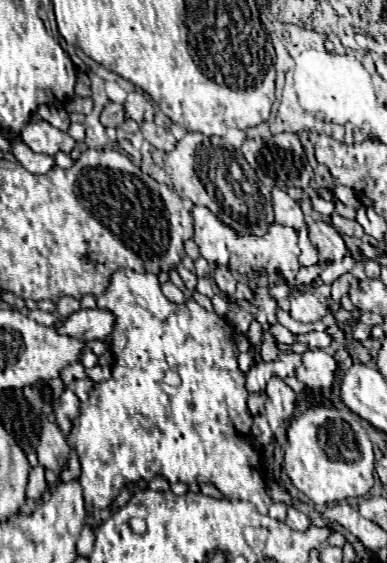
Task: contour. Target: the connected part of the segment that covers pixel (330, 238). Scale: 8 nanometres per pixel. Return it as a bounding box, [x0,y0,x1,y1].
[310,222,348,262]

